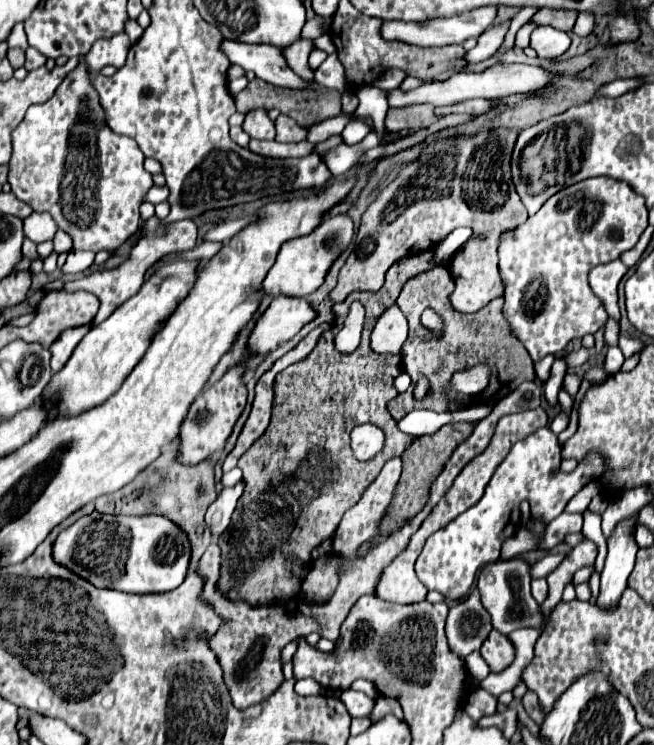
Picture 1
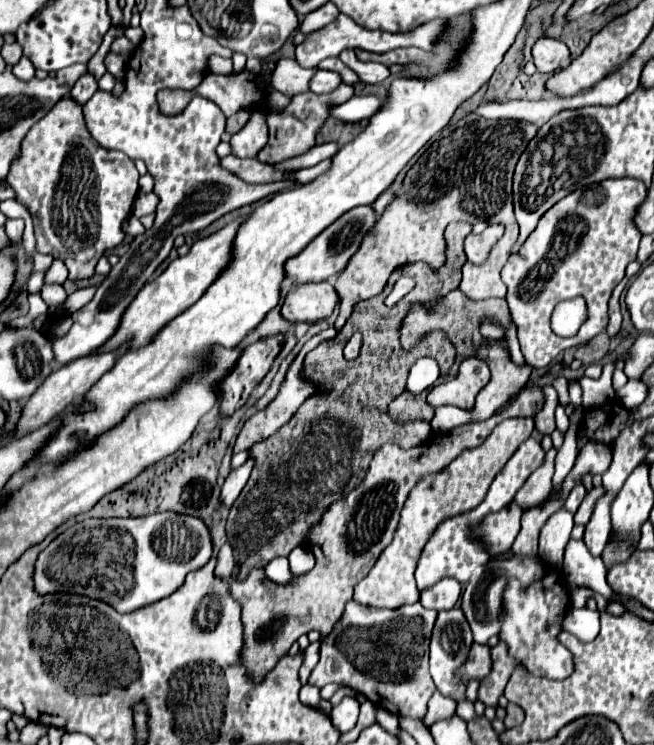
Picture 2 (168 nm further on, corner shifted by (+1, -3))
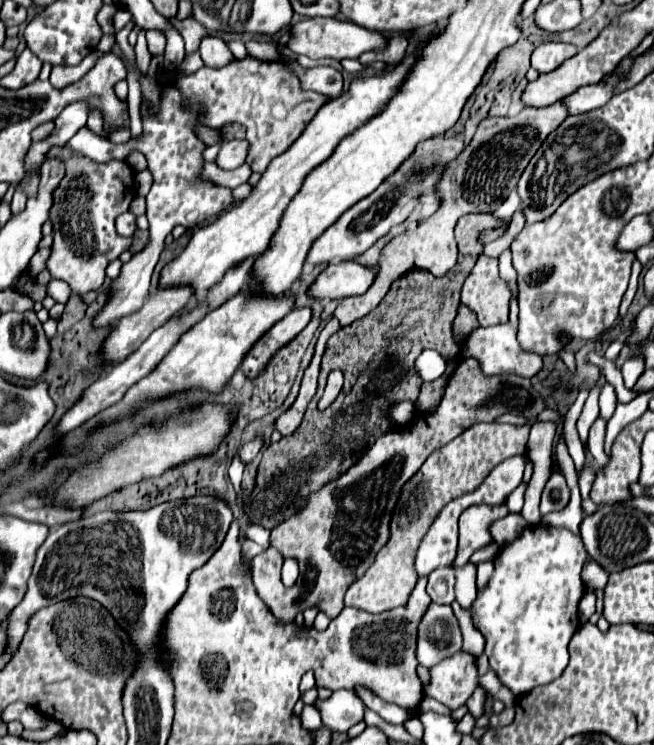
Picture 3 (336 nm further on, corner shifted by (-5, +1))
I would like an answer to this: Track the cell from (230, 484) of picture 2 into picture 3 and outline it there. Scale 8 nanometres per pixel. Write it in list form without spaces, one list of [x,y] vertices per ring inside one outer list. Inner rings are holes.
[[[256,436],[254,440],[250,440],[250,442],[246,442],[242,448],[240,448],[240,458],[244,460],[244,462],[250,462],[258,452],[260,452],[260,448],[262,448],[262,444],[264,444],[264,438],[262,436]]]

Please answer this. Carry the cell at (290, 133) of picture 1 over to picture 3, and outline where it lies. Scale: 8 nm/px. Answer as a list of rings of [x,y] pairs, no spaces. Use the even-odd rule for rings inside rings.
[[[252,56],[234,58],[222,68],[204,66],[194,74],[178,78],[176,88],[184,90],[184,98],[196,98],[196,102],[188,102],[188,110],[206,110],[206,116],[200,118],[202,126],[214,128],[226,122],[240,122],[248,128],[246,140],[250,148],[246,164],[252,172],[264,172],[272,158],[286,152],[326,102],[324,96],[302,90],[296,74],[280,60],[264,62]]]

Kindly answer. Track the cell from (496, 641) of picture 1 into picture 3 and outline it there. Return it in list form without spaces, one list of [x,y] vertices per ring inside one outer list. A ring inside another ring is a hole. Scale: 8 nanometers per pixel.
[[[458,652],[430,668],[430,684],[424,686],[424,698],[434,698],[450,710],[458,710],[466,704],[476,686],[478,672],[474,656]]]

